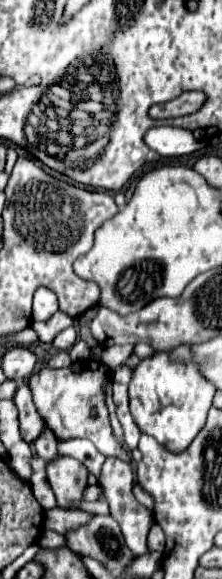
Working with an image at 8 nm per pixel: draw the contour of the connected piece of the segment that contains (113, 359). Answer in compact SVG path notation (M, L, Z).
M112 345L108 349L102 349L100 361L112 371L114 367L122 365L132 355L132 345Z

